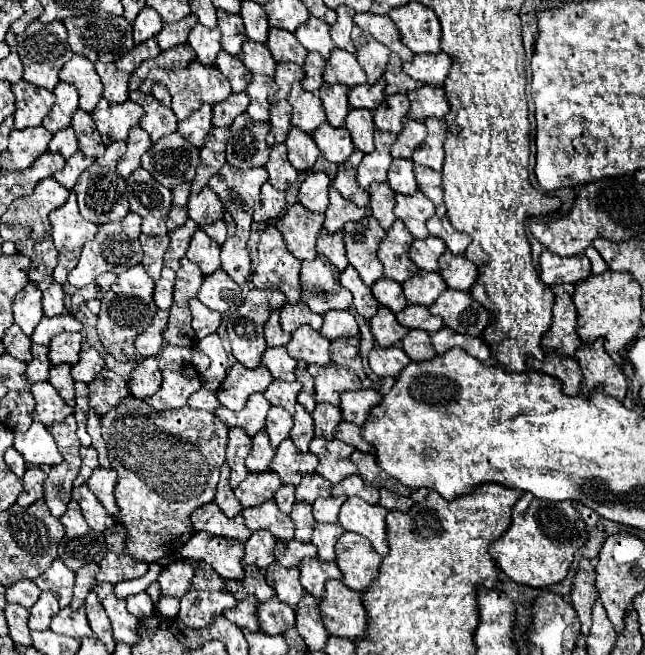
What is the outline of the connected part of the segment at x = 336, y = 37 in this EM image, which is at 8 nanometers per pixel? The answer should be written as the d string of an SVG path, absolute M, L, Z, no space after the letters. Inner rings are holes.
M339 6L337 8L337 22L331 26L331 38L337 44L337 48L347 50L351 54L355 54L355 46L351 42L351 30L353 30L353 14L355 10L351 10L349 6Z

